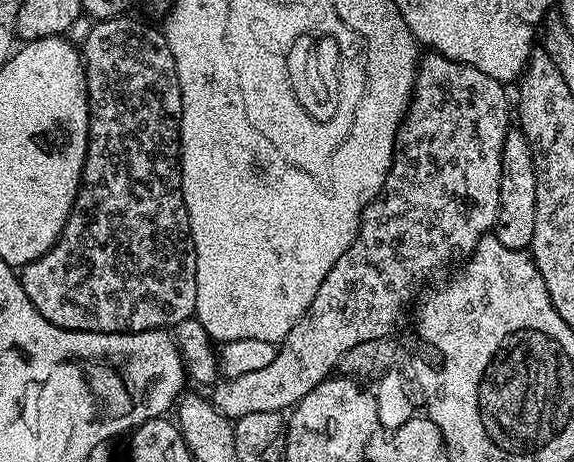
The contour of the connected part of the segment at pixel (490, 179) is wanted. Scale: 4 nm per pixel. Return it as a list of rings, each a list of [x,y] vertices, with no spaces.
[[[427,52],[419,59],[419,69],[415,76],[415,89],[411,96],[411,105],[407,107],[407,113],[403,116],[403,123],[399,125],[399,131],[395,137],[395,161],[391,163],[391,173],[388,174],[385,184],[381,188],[379,196],[375,198],[363,209],[363,215],[359,218],[359,230],[355,233],[355,238],[349,244],[349,248],[329,268],[329,276],[321,280],[321,288],[317,288],[317,296],[313,296],[313,304],[297,320],[287,337],[283,339],[281,345],[276,349],[273,364],[268,364],[266,368],[261,368],[257,372],[245,372],[245,376],[237,376],[220,381],[214,387],[213,401],[215,407],[229,419],[249,416],[249,412],[287,412],[299,403],[309,392],[317,388],[326,378],[332,377],[336,373],[341,356],[349,352],[349,348],[357,348],[357,344],[365,344],[365,340],[377,340],[386,338],[392,332],[391,325],[403,314],[403,306],[411,302],[411,297],[415,294],[415,281],[423,282],[430,274],[438,272],[442,266],[447,266],[459,253],[463,256],[470,255],[475,245],[482,240],[488,232],[494,231],[497,212],[499,211],[499,189],[501,188],[501,152],[505,144],[505,136],[513,122],[513,106],[507,103],[507,94],[504,83],[493,80],[485,72],[473,68],[464,62],[455,62],[452,58],[446,58],[443,54]]]

